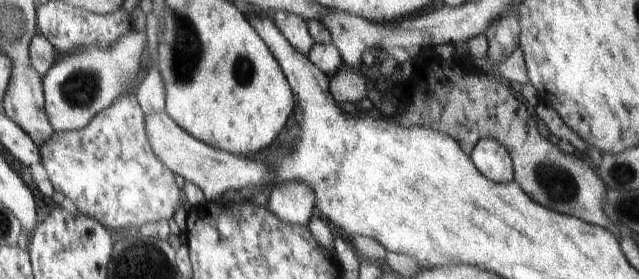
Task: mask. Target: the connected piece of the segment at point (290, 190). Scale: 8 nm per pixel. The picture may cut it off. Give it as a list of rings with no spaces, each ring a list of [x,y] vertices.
[[[302,181],[277,182],[267,190],[268,207],[284,223],[308,225],[316,205],[314,191]]]

